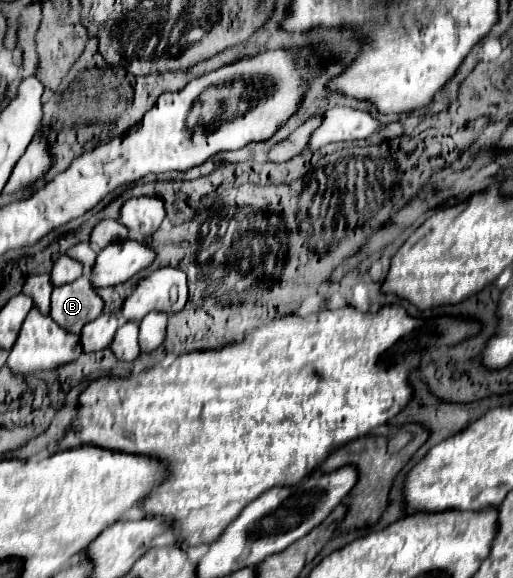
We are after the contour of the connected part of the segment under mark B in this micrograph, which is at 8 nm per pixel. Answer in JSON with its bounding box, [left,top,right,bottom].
[50,277,102,333]

